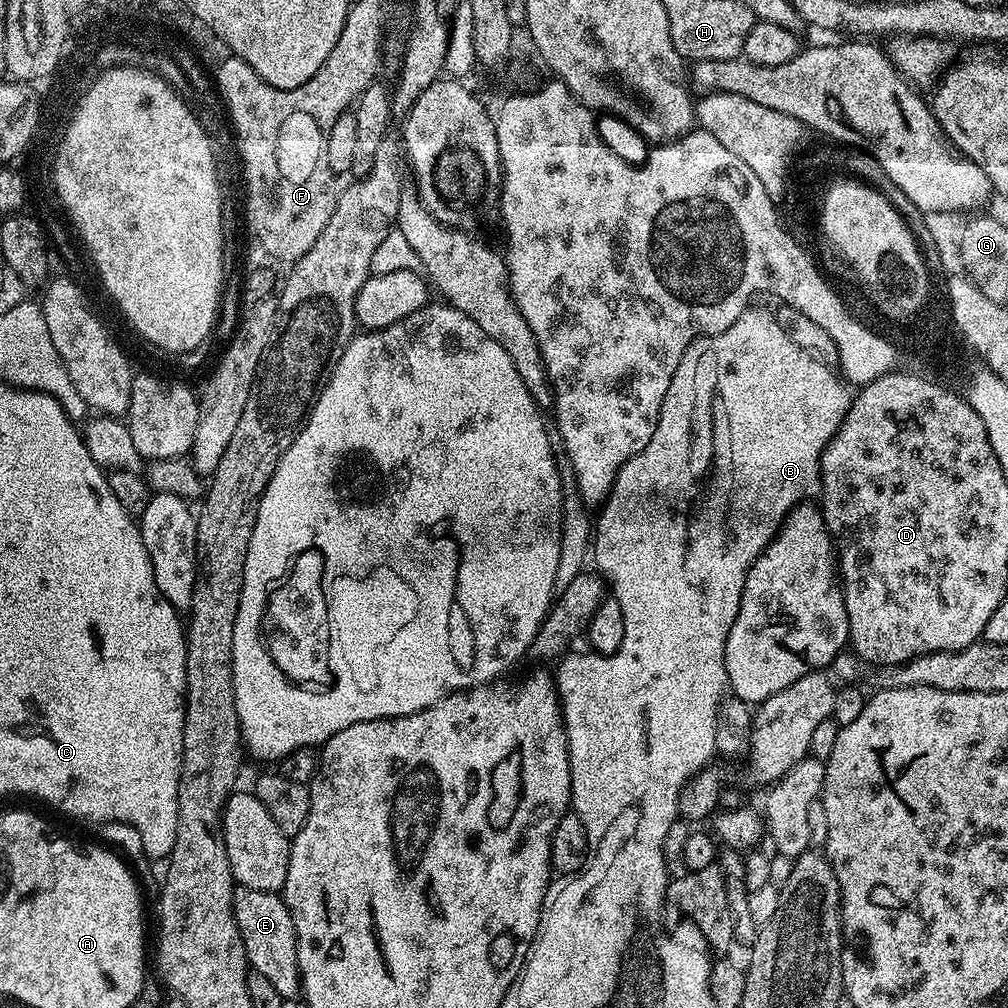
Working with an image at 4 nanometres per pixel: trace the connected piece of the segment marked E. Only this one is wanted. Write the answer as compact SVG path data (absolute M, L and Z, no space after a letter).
M236 886L232 889L232 905L251 971L264 975L273 984L274 990L278 990L278 994L285 998L299 997L300 967L296 953L296 931L283 895Z

